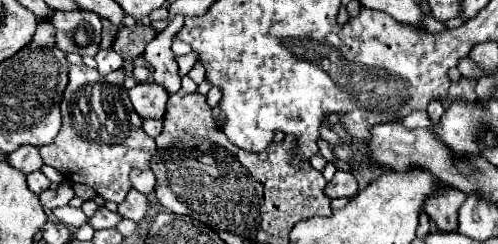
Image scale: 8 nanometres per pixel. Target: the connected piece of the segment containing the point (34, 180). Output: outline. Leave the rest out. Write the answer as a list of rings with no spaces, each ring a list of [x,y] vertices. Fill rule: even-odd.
[[[35,171],[35,173],[31,173],[31,175],[27,175],[27,185],[29,185],[29,189],[33,191],[33,193],[43,193],[43,191],[47,191],[49,189],[49,185],[51,185],[51,181],[41,173],[41,171]]]

